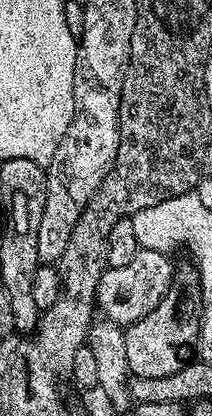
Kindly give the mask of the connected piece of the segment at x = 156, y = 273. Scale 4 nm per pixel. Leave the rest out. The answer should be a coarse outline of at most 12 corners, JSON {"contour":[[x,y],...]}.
{"contour":[[141,248],[104,269],[96,304],[127,326],[174,286],[167,255]]}

